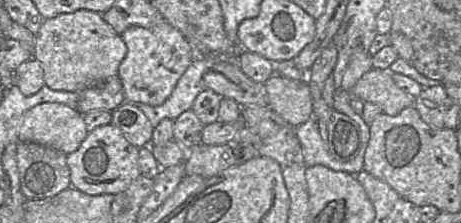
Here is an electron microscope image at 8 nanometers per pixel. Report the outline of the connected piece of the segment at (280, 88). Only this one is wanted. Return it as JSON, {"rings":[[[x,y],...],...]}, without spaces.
{"rings":[[[274,73],[265,86],[270,108],[292,127],[313,117],[313,97],[307,81],[295,81]]]}

